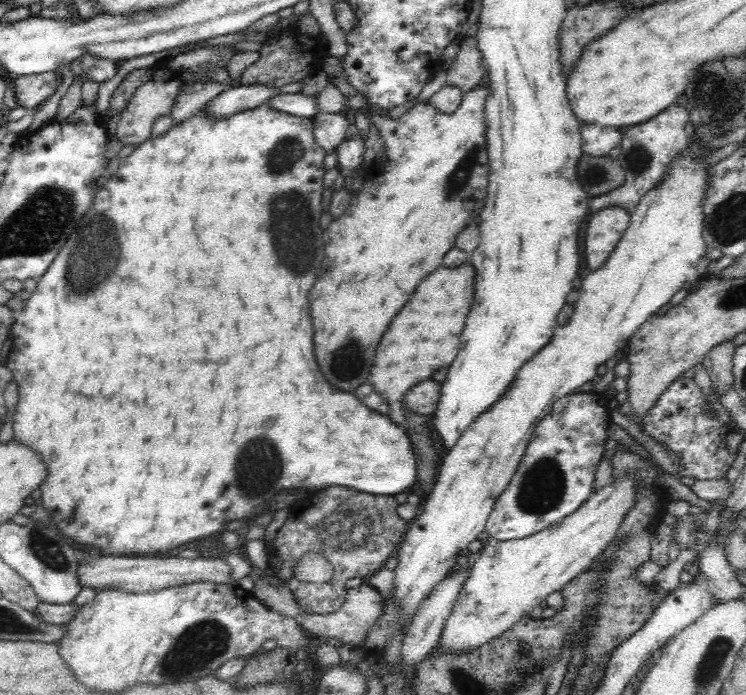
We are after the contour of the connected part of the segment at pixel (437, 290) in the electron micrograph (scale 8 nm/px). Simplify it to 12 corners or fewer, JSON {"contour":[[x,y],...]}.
{"contour":[[469,260],[434,270],[378,346],[372,386],[401,402],[458,354],[475,299]]}

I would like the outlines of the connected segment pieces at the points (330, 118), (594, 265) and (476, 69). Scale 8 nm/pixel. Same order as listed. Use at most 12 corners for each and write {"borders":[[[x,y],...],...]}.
{"borders":[[[318,113],[314,140],[325,154],[353,132],[344,113]],[[608,207],[590,216],[584,256],[598,270],[628,228],[631,214]],[[475,36],[459,42],[445,84],[462,94],[479,86],[487,66]]]}

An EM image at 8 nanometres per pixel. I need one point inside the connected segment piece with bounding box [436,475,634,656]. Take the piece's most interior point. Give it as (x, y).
(507, 579)

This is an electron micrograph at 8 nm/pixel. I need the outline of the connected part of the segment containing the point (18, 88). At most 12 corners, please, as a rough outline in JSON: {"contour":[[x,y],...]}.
{"contour":[[56,74],[17,77],[15,100],[30,110],[53,94]]}

